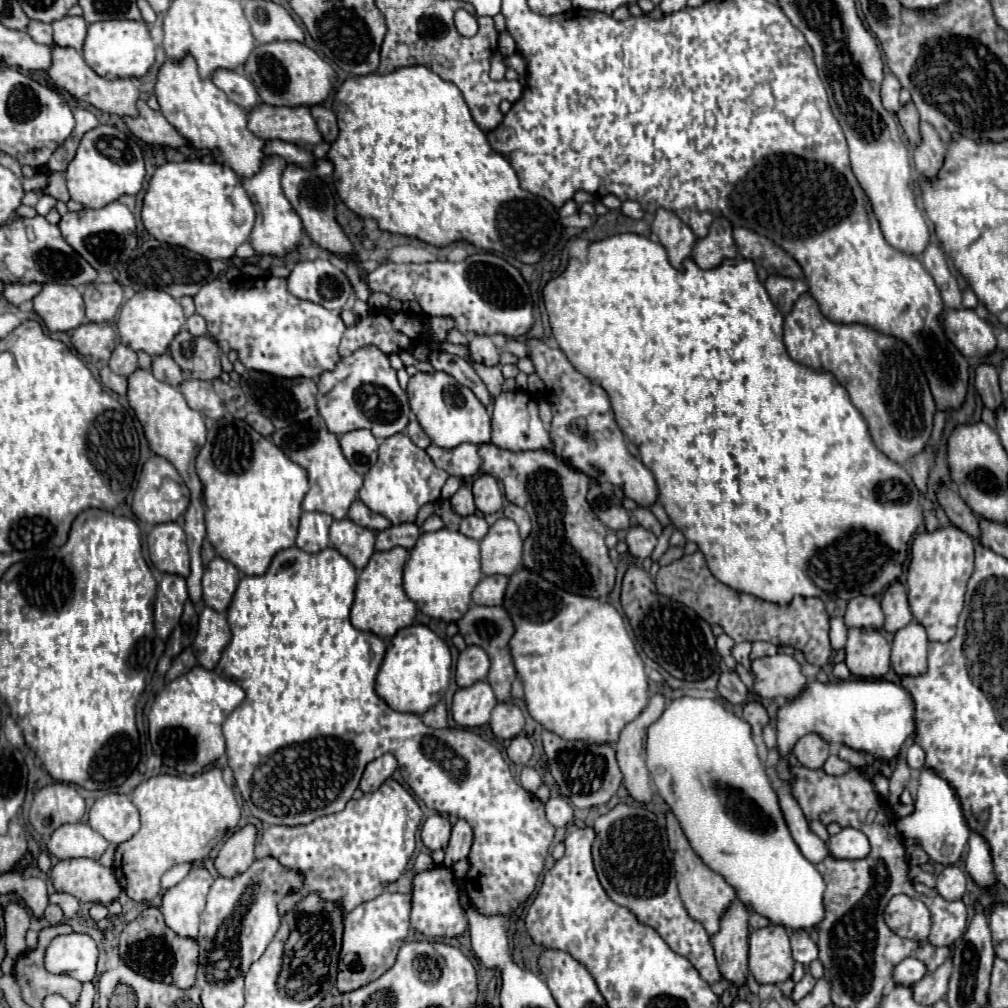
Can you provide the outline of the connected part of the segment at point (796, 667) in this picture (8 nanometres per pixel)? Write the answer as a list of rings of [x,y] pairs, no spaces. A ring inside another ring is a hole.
[[[786,653],[754,659],[750,671],[754,677],[754,693],[760,699],[792,699],[804,689],[808,681],[802,675],[800,663]]]

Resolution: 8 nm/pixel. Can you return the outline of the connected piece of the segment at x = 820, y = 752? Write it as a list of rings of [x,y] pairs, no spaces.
[[[808,733],[794,745],[794,755],[798,757],[800,765],[808,769],[820,769],[830,755],[830,743],[818,733]]]

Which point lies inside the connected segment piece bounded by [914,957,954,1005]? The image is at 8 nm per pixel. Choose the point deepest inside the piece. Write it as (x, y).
(932, 988)

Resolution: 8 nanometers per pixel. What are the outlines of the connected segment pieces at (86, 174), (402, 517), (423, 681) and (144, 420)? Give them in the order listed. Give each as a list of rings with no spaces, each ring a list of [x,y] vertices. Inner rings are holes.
[[[98,125],[90,129],[78,145],[78,151],[72,163],[66,169],[66,183],[70,197],[84,207],[100,209],[120,195],[136,195],[142,189],[144,181],[144,159],[140,147],[132,137],[118,131],[112,125]]]
[[[396,433],[380,443],[378,461],[364,475],[364,485],[358,491],[358,497],[366,507],[384,515],[396,525],[404,521],[414,521],[418,509],[424,503],[438,501],[440,489],[446,483],[446,479],[448,473],[444,469],[438,469],[426,455],[426,451],[416,447],[406,433]]]
[[[426,625],[404,627],[388,643],[384,661],[376,677],[376,693],[394,711],[422,715],[430,707],[434,707],[448,689],[450,665],[450,649],[432,629],[428,629]]]
[[[136,369],[130,377],[128,377],[128,403],[130,407],[134,409],[138,421],[142,423],[142,429],[144,429],[144,435],[150,443],[150,449],[168,459],[176,471],[180,473],[180,477],[184,479],[184,483],[188,485],[190,489],[190,507],[186,509],[184,513],[184,531],[186,531],[186,537],[188,537],[188,549],[190,549],[190,559],[192,559],[192,573],[188,575],[186,583],[188,583],[188,595],[190,599],[196,603],[200,601],[202,597],[202,585],[200,585],[200,579],[202,579],[202,561],[200,561],[200,547],[202,547],[202,541],[206,537],[206,529],[204,529],[204,507],[202,507],[202,485],[200,485],[200,479],[194,471],[194,459],[200,451],[200,447],[204,445],[206,441],[206,427],[204,427],[204,417],[190,409],[186,399],[182,397],[182,393],[178,389],[174,389],[172,385],[168,383],[160,383],[150,371],[144,371],[144,369]]]

